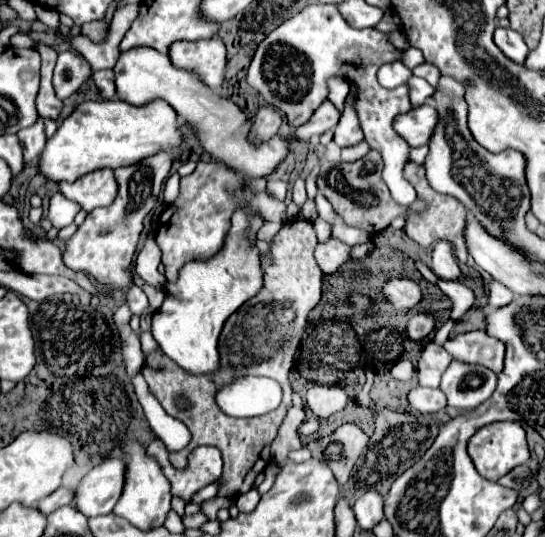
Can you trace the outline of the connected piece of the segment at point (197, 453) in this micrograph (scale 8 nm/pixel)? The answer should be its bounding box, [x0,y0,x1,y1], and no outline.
[146,441,222,503]

